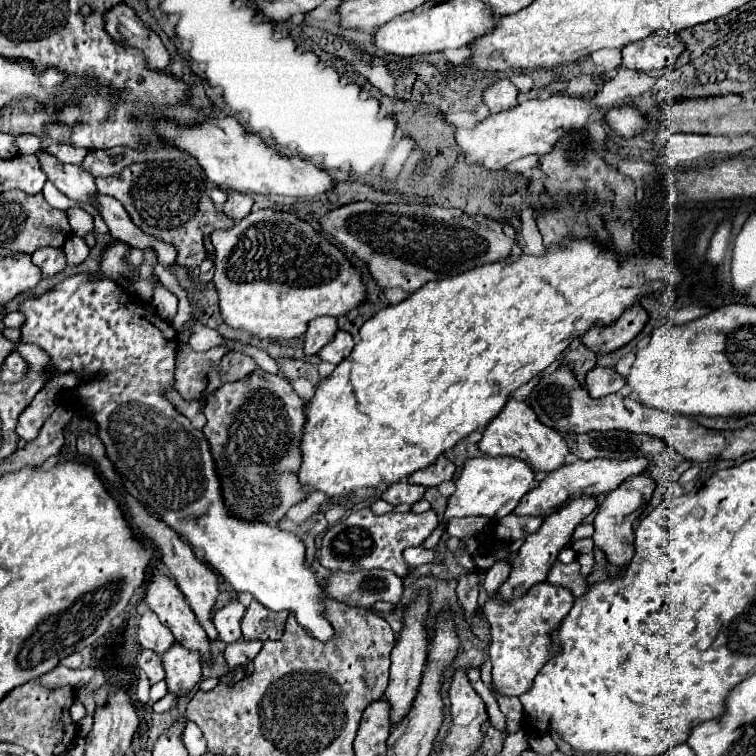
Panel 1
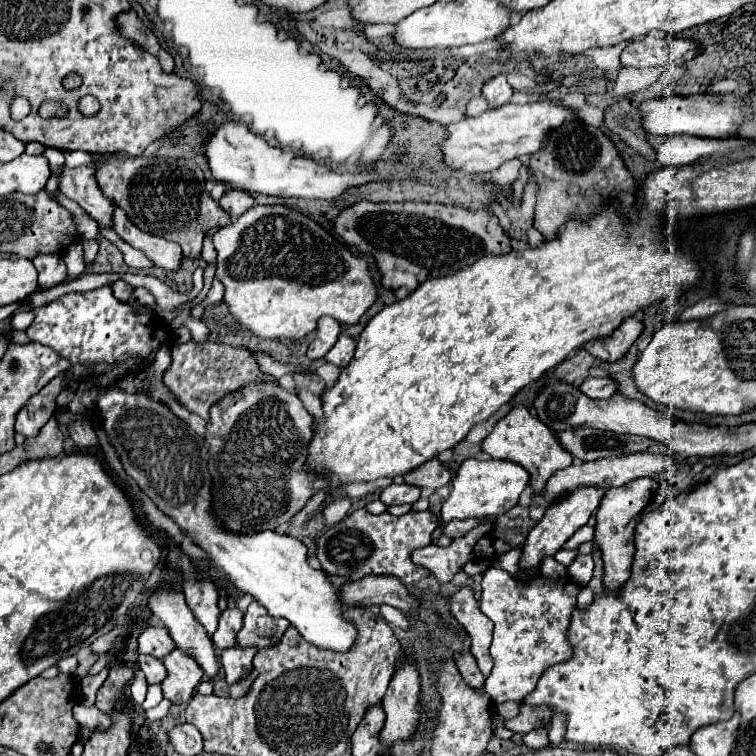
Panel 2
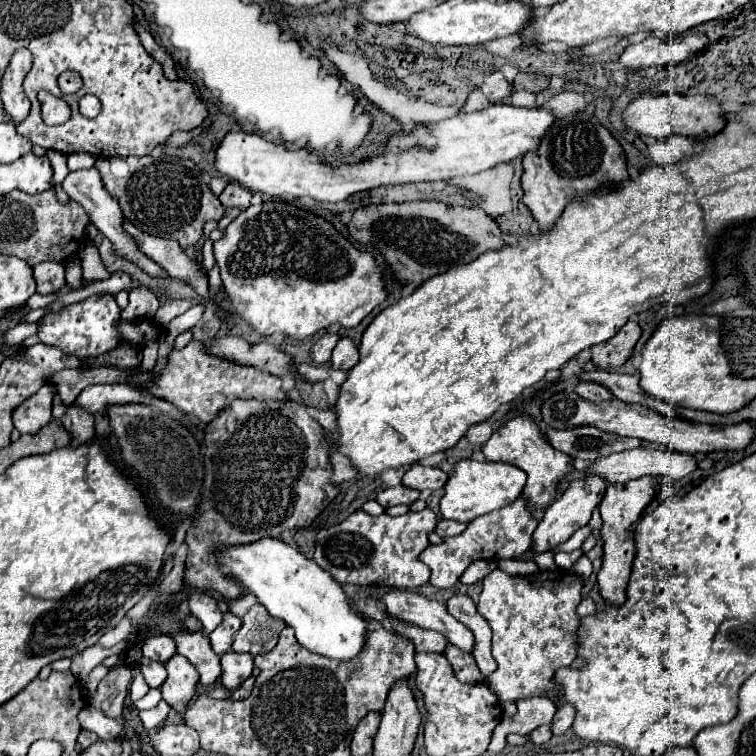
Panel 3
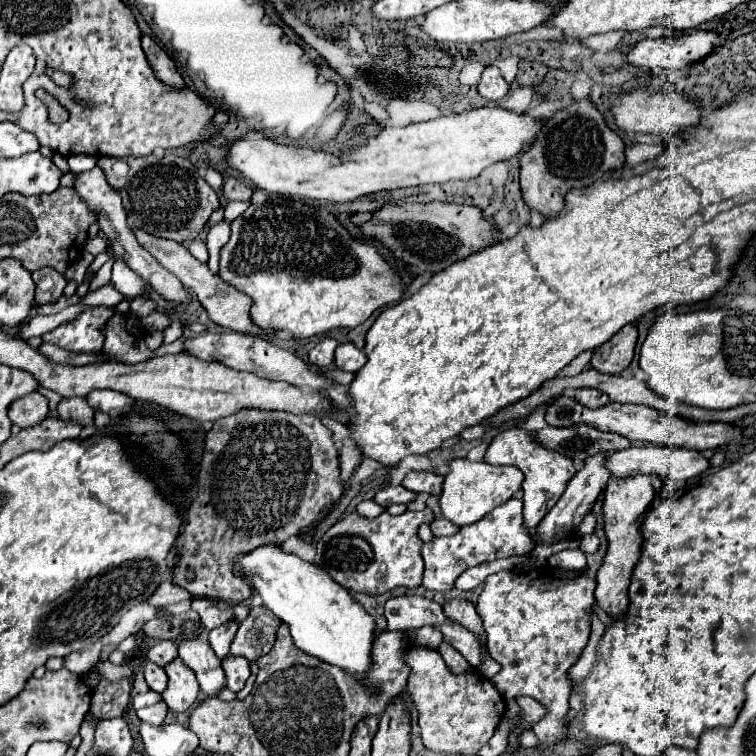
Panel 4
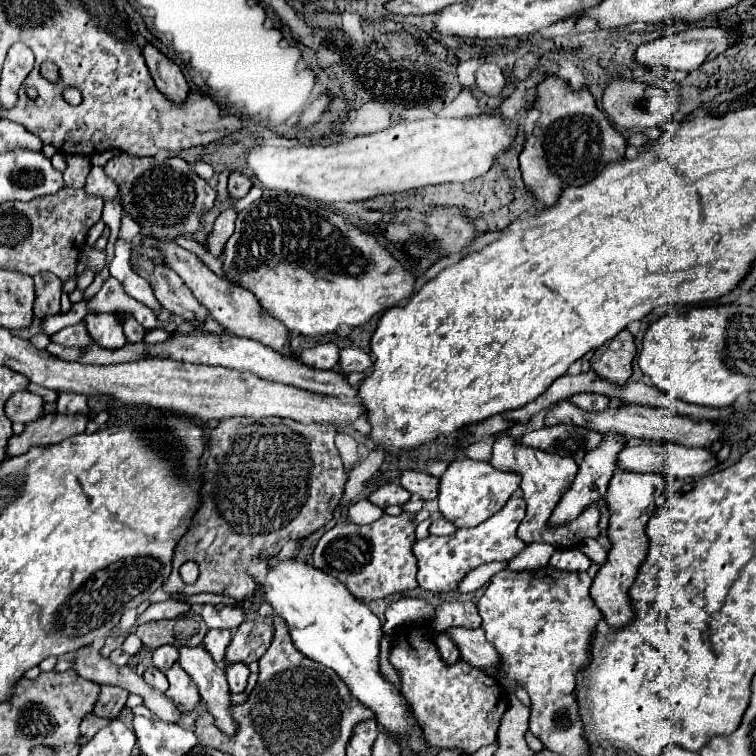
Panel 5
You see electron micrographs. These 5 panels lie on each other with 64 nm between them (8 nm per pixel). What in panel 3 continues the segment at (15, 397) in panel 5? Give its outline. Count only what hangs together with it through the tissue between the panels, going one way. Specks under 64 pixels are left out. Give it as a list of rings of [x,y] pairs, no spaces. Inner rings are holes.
[[[46,384],[34,396],[24,400],[12,414],[14,428],[20,434],[36,434],[44,424],[48,424],[52,420],[54,394],[56,394],[56,386]]]

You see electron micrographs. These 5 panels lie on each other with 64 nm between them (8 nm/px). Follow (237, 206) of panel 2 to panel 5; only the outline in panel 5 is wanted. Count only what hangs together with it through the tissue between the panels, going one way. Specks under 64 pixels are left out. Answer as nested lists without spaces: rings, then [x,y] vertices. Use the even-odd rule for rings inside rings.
[[[238,172],[230,174],[230,178],[228,178],[228,194],[232,198],[244,198],[250,192],[250,188],[252,188],[250,178],[246,178],[246,176],[238,174]]]

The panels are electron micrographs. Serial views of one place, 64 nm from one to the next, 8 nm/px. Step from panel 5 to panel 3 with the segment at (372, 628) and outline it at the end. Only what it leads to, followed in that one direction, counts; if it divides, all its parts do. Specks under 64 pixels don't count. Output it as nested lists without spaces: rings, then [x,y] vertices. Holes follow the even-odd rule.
[[[266,538],[266,540],[256,540],[252,544],[240,544],[240,546],[228,546],[216,552],[218,564],[224,566],[228,574],[246,590],[252,592],[258,602],[270,612],[274,618],[282,618],[290,628],[296,632],[296,640],[308,648],[310,652],[324,654],[328,658],[336,660],[350,660],[356,658],[358,652],[364,646],[364,632],[366,632],[366,622],[364,618],[352,610],[342,586],[326,572],[322,570],[314,560],[308,560],[296,546],[290,546],[288,542],[280,538]]]

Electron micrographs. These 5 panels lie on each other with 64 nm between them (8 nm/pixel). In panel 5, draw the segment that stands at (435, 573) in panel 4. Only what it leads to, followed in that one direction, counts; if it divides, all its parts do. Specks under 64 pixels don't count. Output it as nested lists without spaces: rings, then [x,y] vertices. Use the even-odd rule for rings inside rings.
[[[514,494],[502,508],[496,512],[488,522],[482,522],[474,528],[458,528],[452,536],[428,536],[414,544],[414,554],[418,558],[418,584],[422,590],[430,592],[450,592],[456,590],[458,582],[464,574],[480,564],[494,562],[494,560],[510,560],[520,554],[526,544],[518,538],[516,530],[524,518],[524,500]]]

